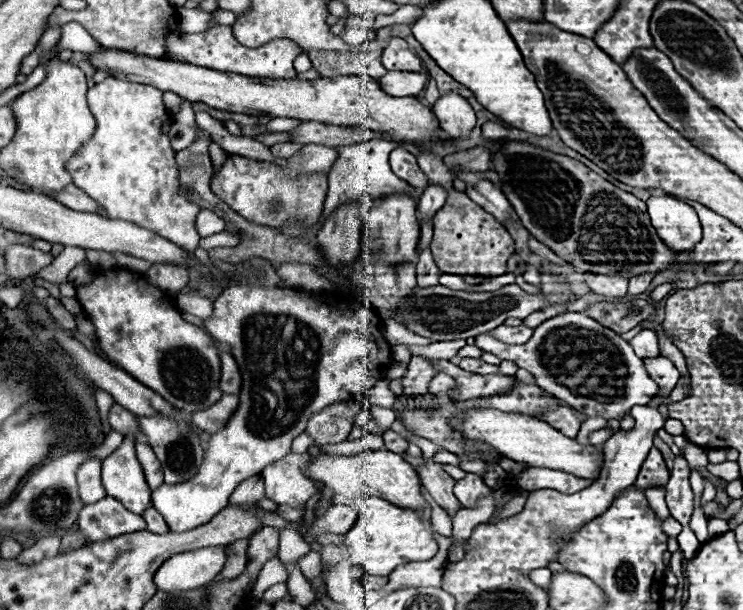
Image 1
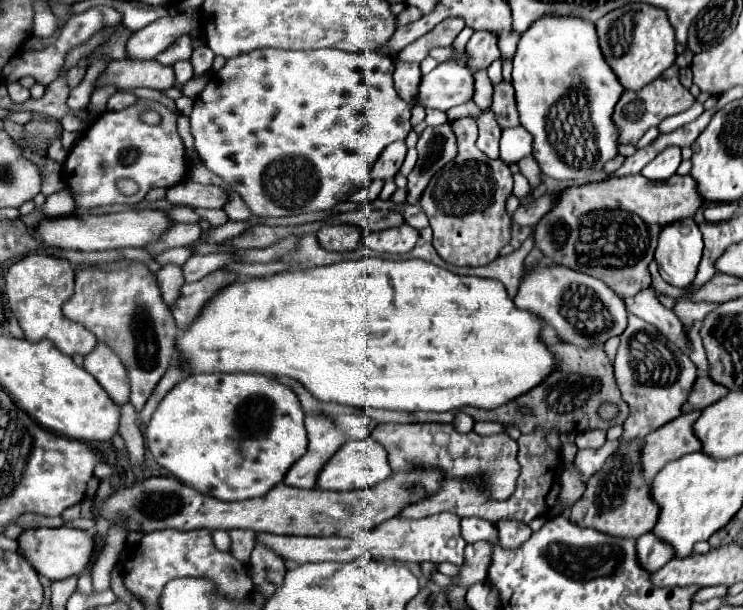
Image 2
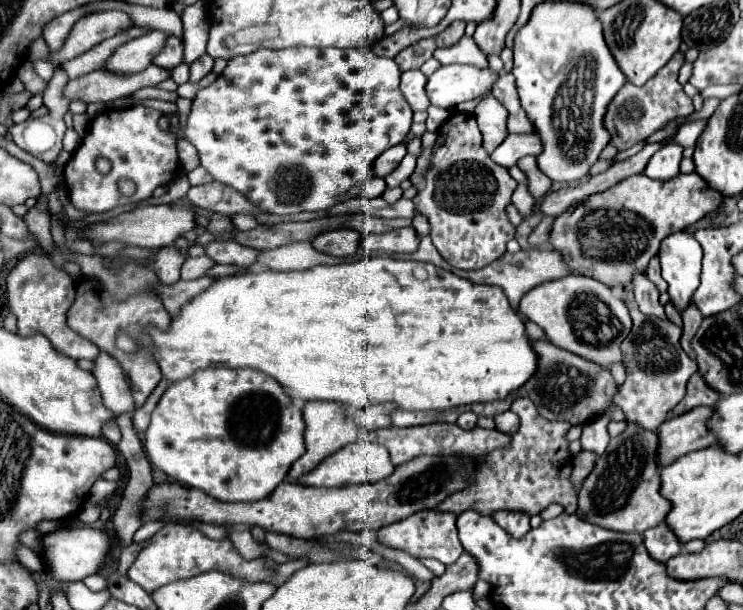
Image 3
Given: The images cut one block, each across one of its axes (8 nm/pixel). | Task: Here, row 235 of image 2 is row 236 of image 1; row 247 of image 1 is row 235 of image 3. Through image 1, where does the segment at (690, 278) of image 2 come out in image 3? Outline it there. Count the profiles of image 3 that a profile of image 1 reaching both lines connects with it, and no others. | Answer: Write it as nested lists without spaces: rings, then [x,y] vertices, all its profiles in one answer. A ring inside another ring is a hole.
[[[680,230],[664,238],[658,256],[672,302],[676,308],[686,308],[692,292],[700,284],[702,246],[688,230]]]

